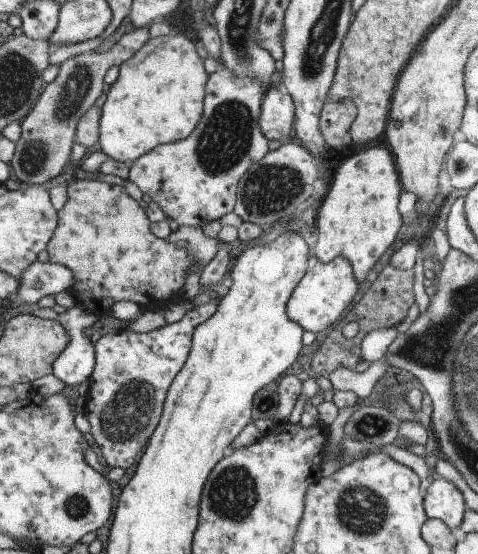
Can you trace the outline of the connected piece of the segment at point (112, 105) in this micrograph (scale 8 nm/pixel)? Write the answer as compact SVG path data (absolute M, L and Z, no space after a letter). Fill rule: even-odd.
M170 32L168 36L150 38L150 40L138 50L138 54L136 54L134 58L130 58L130 60L122 66L122 74L120 74L118 82L110 88L108 100L106 100L104 108L102 108L102 110L104 110L104 114L102 114L102 134L100 134L100 146L102 146L102 150L104 150L110 158L114 158L114 160L118 160L118 162L124 162L126 166L132 166L132 164L136 164L146 152L150 152L152 148L162 146L162 144L174 144L174 142L180 142L180 140L188 138L190 132L196 128L196 124L198 124L202 112L204 112L204 88L206 88L206 80L208 80L210 74L206 74L202 62L204 62L204 60L198 58L198 54L196 54L196 50L194 50L194 44L192 44L186 36L182 36L182 34Z

